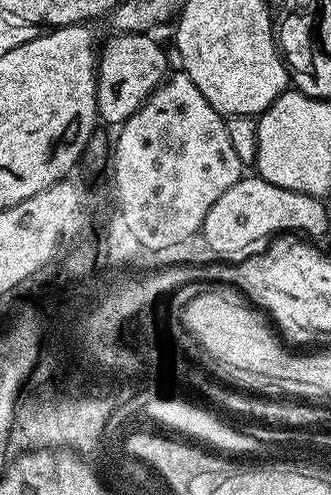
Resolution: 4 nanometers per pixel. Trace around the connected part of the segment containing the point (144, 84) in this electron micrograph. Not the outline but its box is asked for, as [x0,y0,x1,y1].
[97,33,169,125]

